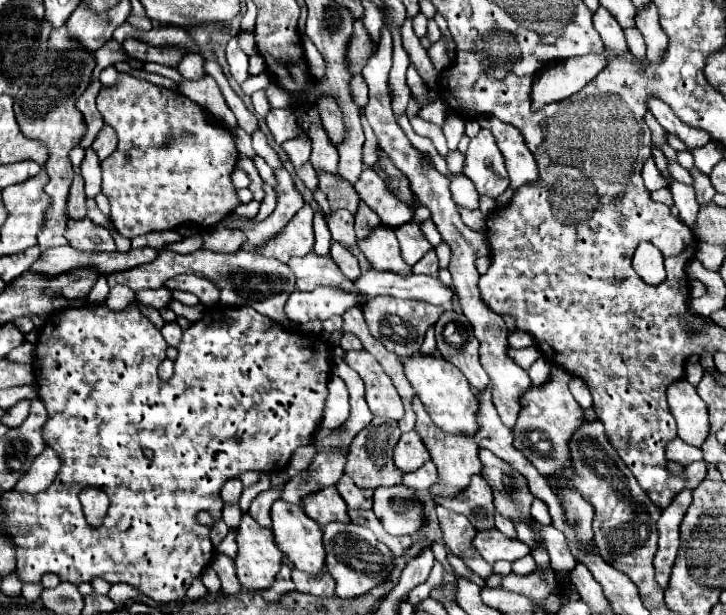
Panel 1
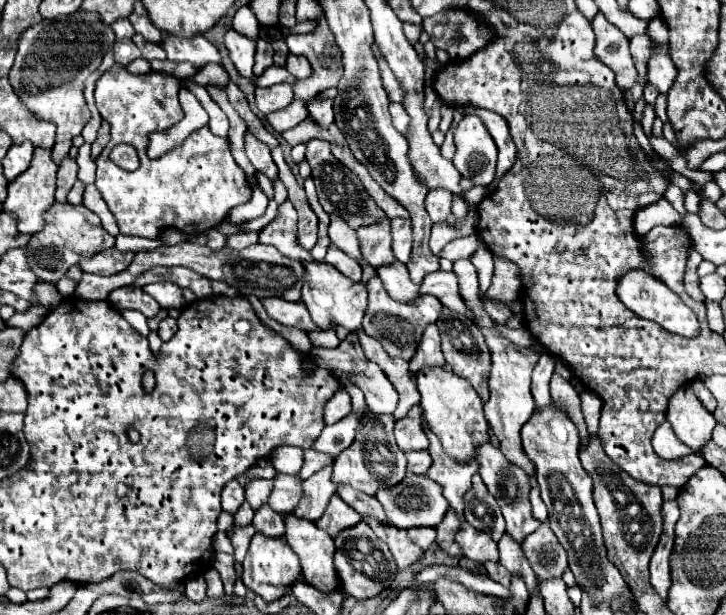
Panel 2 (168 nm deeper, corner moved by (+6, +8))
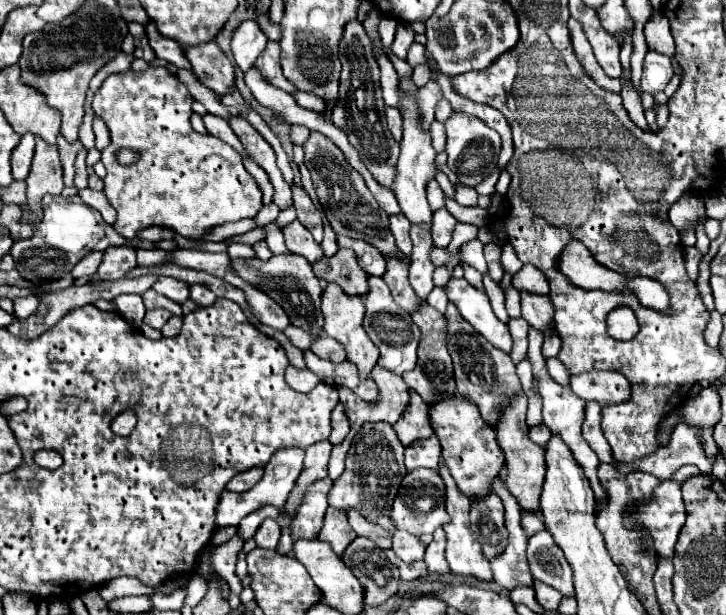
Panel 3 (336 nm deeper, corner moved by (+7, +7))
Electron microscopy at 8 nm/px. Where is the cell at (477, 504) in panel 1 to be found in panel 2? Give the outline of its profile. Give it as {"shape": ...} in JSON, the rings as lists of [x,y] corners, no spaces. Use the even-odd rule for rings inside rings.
{"shape":[[[473,475],[473,487],[465,495],[465,519],[479,531],[485,531],[499,541],[505,533],[505,519],[499,505],[491,493],[487,493],[485,483],[479,475]]]}

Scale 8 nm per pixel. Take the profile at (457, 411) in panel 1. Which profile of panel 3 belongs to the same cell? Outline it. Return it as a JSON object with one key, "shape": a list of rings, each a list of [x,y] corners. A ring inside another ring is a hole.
{"shape":[[[460,394],[452,398],[438,398],[434,404],[430,404],[430,422],[442,446],[442,458],[450,468],[458,488],[470,498],[488,494],[492,488],[492,478],[502,474],[504,456],[494,438],[494,428],[484,422],[476,404]]]}

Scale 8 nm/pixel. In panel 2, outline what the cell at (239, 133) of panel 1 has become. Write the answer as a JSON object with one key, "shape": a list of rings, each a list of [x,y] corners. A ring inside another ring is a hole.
{"shape":[[[245,133],[245,151],[247,151],[247,157],[249,161],[253,163],[253,167],[263,173],[265,177],[269,177],[269,181],[275,181],[277,179],[277,165],[273,163],[273,157],[271,157],[271,149],[257,141],[257,137],[253,137],[253,133]]]}

